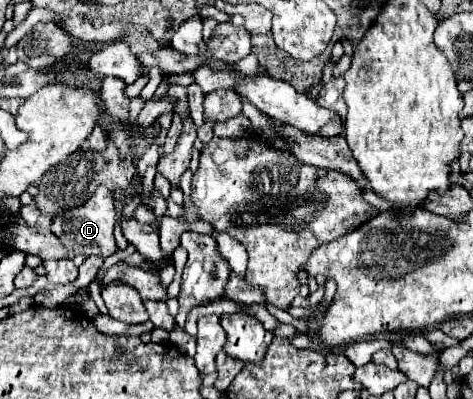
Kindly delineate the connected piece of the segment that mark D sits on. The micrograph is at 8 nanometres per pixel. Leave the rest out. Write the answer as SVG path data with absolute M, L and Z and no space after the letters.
M99 186L85 204L77 206L77 208L71 208L67 212L61 212L59 216L55 216L55 220L51 222L51 230L63 242L63 246L69 252L73 252L73 254L111 256L111 254L117 252L115 238L113 238L113 226L115 226L115 222L117 222L117 218L115 218L113 196L107 190L107 186Z

